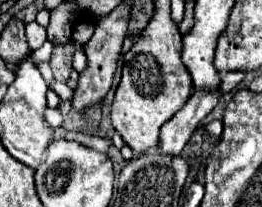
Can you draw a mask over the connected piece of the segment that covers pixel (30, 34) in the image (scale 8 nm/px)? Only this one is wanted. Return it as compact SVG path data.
M36 21L28 23L26 25L26 37L28 37L28 43L30 43L30 49L38 49L44 41L46 41L46 29L40 27Z

